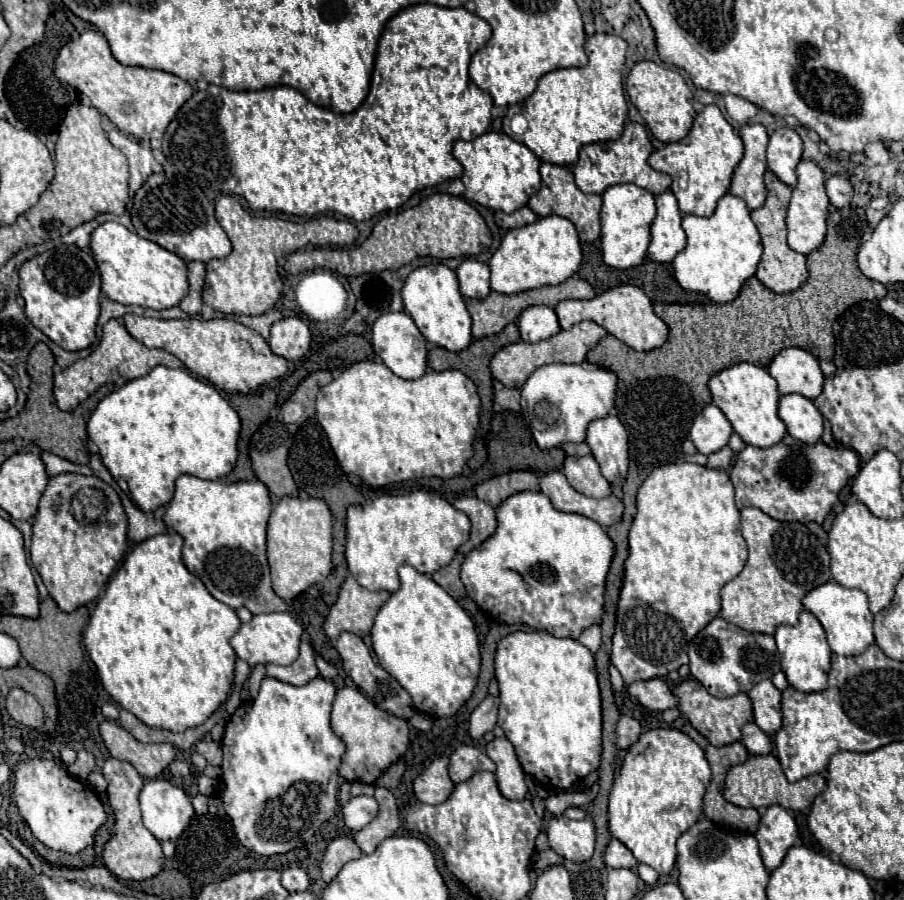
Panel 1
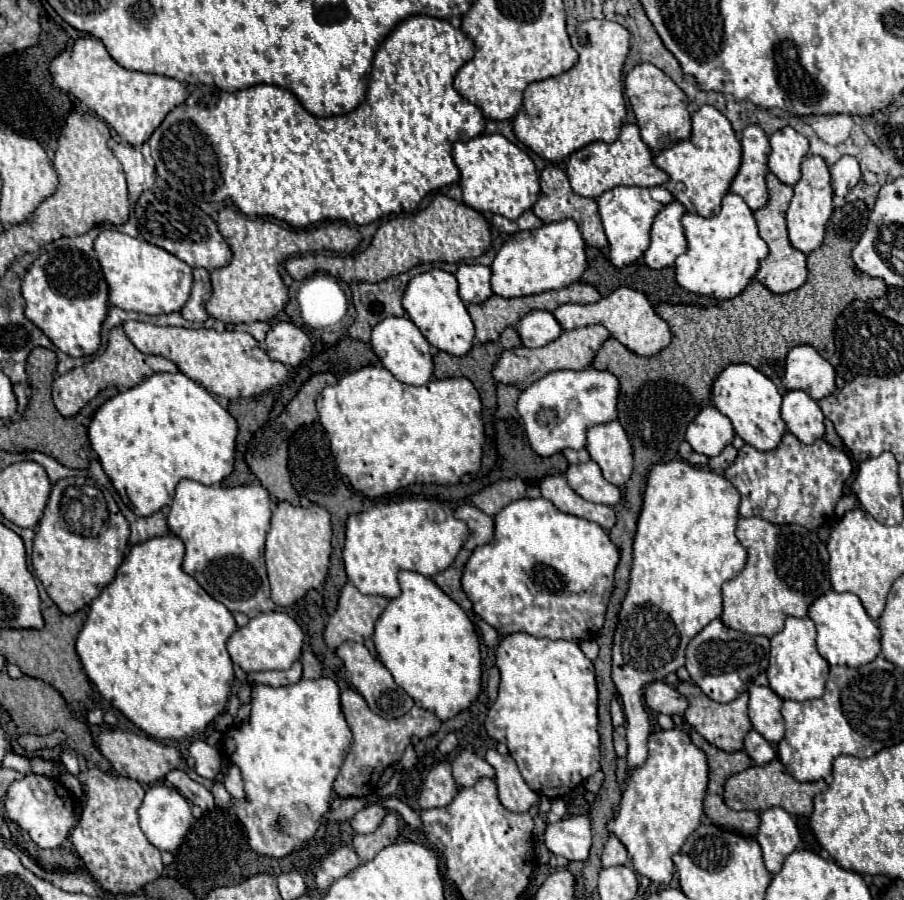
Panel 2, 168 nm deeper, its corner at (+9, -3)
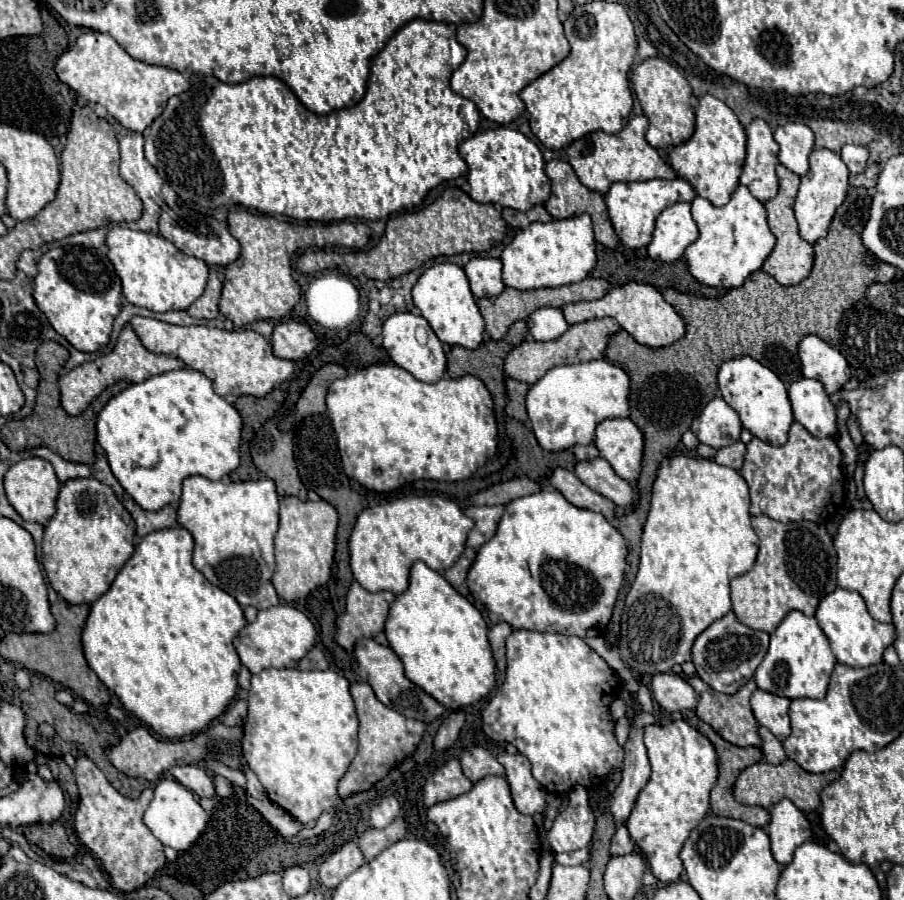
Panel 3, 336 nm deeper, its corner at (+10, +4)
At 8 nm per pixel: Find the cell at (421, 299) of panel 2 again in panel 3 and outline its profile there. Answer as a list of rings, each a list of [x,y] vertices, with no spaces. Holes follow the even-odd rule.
[[[451,262],[431,266],[413,286],[413,302],[421,310],[421,316],[431,324],[433,332],[439,336],[441,342],[463,348],[477,348],[483,342],[485,320],[477,308],[467,274],[461,266]]]

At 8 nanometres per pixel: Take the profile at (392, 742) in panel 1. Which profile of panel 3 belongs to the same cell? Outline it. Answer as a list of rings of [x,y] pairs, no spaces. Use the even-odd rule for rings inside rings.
[[[367,682],[351,684],[351,696],[355,700],[355,708],[357,708],[357,716],[359,716],[359,752],[357,752],[355,760],[351,762],[347,774],[339,782],[341,798],[369,790],[373,784],[377,784],[381,778],[385,778],[391,768],[399,766],[403,760],[413,756],[413,752],[425,732],[423,722],[409,720],[409,718],[397,714],[395,710],[387,708],[383,702],[379,702]]]

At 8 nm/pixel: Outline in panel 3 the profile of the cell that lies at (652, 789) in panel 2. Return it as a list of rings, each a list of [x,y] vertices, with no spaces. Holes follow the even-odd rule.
[[[685,720],[667,726],[647,724],[645,746],[651,762],[651,778],[639,792],[637,804],[627,820],[627,830],[645,854],[653,876],[665,884],[677,882],[685,872],[679,852],[689,832],[709,814],[709,792],[717,782],[715,746]]]

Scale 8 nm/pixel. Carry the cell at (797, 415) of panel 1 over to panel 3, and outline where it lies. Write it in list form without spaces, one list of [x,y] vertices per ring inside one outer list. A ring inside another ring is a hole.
[[[801,378],[793,382],[789,388],[789,400],[795,420],[815,438],[833,436],[837,432],[837,408],[819,380]]]

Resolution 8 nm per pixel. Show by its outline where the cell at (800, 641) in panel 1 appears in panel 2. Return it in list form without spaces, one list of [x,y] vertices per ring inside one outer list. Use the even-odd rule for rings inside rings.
[[[788,617],[780,633],[770,639],[770,665],[766,669],[770,689],[780,699],[808,701],[818,699],[824,693],[824,683],[828,675],[828,661],[816,649],[816,627],[808,617]]]

